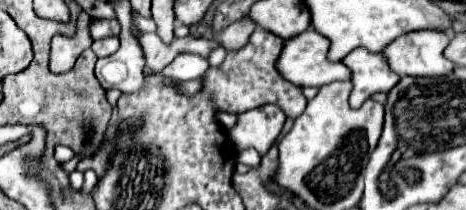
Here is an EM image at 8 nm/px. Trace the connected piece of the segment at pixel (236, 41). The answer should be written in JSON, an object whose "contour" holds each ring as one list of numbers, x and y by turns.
{"contour":[[244,18,244,20,230,24,220,34,216,34,214,40,218,40,226,50,236,50,236,48,244,48,244,44,248,44,254,30,256,30,256,24,250,18]]}

